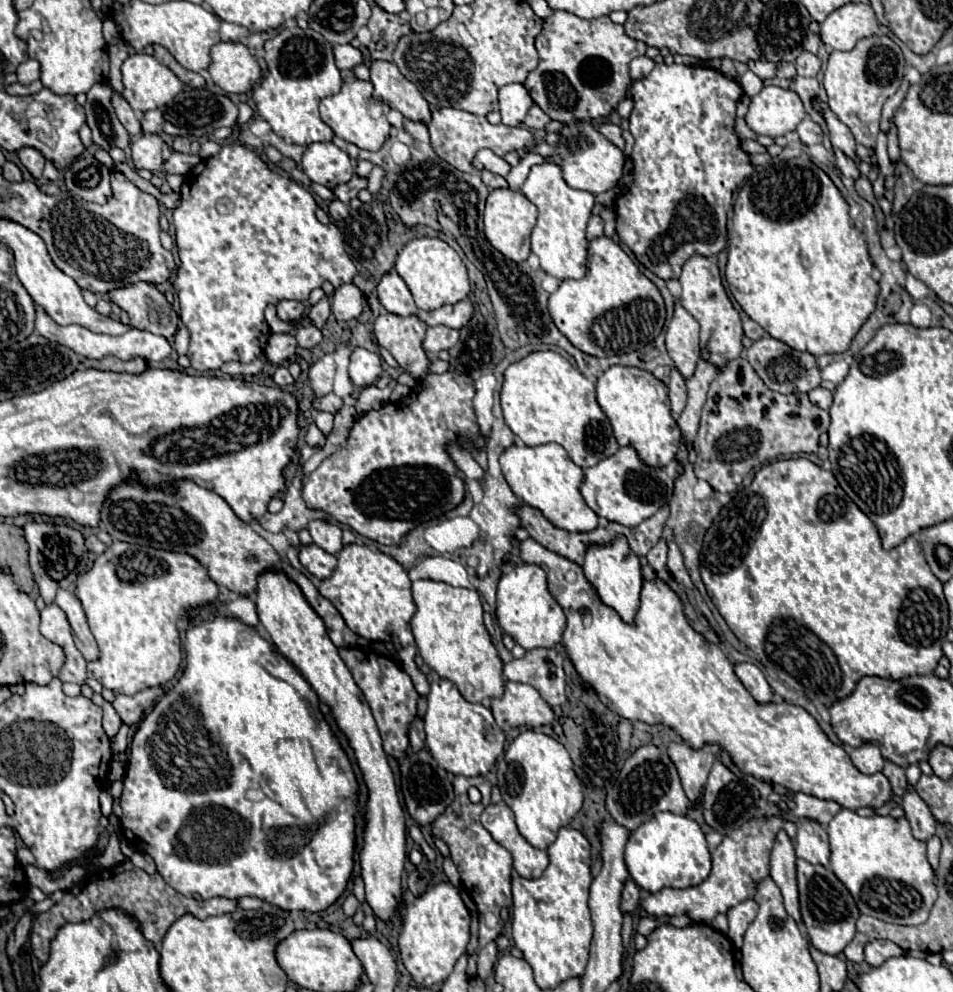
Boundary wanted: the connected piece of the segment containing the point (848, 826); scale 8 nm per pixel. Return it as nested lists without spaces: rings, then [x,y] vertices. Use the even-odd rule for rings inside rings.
[[[841,809],[827,827],[831,857],[829,867],[853,895],[863,915],[895,923],[921,925],[937,899],[935,871],[927,861],[925,841],[911,835],[905,817],[861,817],[851,809]]]

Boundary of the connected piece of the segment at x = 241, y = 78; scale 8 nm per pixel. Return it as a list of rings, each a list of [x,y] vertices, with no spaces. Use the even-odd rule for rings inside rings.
[[[217,43],[211,47],[211,79],[227,93],[249,93],[261,81],[261,67],[243,43]]]

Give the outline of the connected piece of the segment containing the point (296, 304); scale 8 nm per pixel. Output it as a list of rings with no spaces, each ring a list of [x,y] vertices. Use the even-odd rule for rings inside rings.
[[[279,301],[277,303],[277,317],[281,321],[291,321],[297,319],[305,313],[305,305],[301,301]]]

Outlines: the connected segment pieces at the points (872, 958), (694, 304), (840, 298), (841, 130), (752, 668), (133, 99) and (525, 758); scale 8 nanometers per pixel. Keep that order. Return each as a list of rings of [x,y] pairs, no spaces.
[[[871,941],[865,945],[865,961],[873,967],[879,967],[883,961],[887,961],[889,957],[899,957],[903,955],[905,951],[895,945],[893,941]]]
[[[693,255],[685,261],[683,273],[679,277],[679,283],[683,287],[681,293],[681,305],[699,321],[701,325],[701,349],[707,351],[709,363],[713,363],[717,369],[723,369],[727,361],[737,359],[743,355],[743,327],[737,309],[733,307],[731,299],[727,297],[727,291],[721,283],[719,267],[709,261],[707,257]]]
[[[807,155],[801,157],[793,157],[787,161],[771,161],[763,167],[755,167],[755,171],[751,173],[751,177],[745,181],[745,185],[741,187],[737,201],[735,201],[735,215],[733,215],[733,231],[737,233],[737,239],[729,241],[729,259],[727,259],[727,283],[729,289],[733,293],[733,297],[737,299],[737,303],[741,305],[741,309],[753,319],[757,321],[771,337],[787,343],[789,347],[797,349],[797,351],[809,351],[813,355],[823,355],[823,353],[843,353],[849,349],[855,333],[859,331],[859,327],[865,323],[865,319],[873,313],[875,309],[875,301],[879,295],[879,285],[877,281],[871,279],[871,269],[873,263],[869,259],[867,247],[865,247],[865,237],[861,233],[861,229],[855,225],[855,221],[849,215],[849,205],[843,199],[841,191],[835,187],[835,183],[829,179],[829,175],[819,169],[815,163],[811,163],[811,159]]]
[[[813,97],[811,101],[813,101],[815,111],[821,113],[823,119],[825,119],[825,125],[827,125],[827,129],[829,129],[829,135],[831,135],[831,143],[833,143],[833,147],[841,149],[847,157],[851,157],[851,159],[859,165],[859,157],[857,157],[857,153],[855,153],[857,143],[855,143],[855,137],[851,135],[849,127],[843,125],[843,123],[837,119],[837,115],[829,109],[829,105],[827,105],[825,101],[821,101],[819,97]]]
[[[737,663],[735,665],[735,675],[739,677],[739,681],[745,685],[745,689],[753,695],[753,699],[757,703],[769,703],[773,701],[773,689],[769,687],[765,675],[761,673],[761,669],[753,663]]]
[[[147,53],[129,55],[121,65],[121,75],[123,97],[141,113],[169,103],[183,89],[177,75]]]
[[[533,729],[519,733],[511,741],[497,765],[497,779],[503,801],[515,813],[519,833],[523,833],[531,845],[539,845],[539,849],[547,849],[547,845],[555,841],[559,827],[569,825],[583,803],[581,781],[573,771],[573,761],[567,749],[553,737]]]

